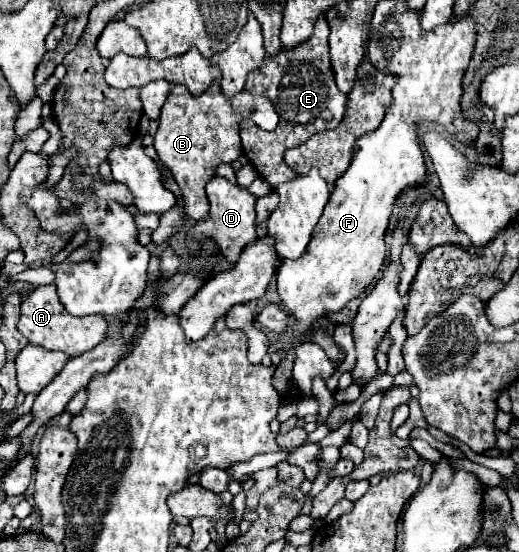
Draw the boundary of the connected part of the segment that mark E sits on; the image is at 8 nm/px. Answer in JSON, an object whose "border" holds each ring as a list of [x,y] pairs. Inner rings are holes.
{"border":[[[321,17],[315,25],[313,35],[309,41],[299,45],[299,49],[293,51],[281,51],[275,57],[267,57],[263,63],[263,69],[257,69],[247,79],[247,91],[249,93],[261,93],[265,95],[279,113],[279,127],[271,133],[265,131],[241,131],[241,143],[243,153],[253,163],[257,173],[271,185],[277,187],[281,183],[293,181],[297,173],[289,169],[283,161],[283,153],[287,149],[299,147],[305,143],[311,135],[335,129],[345,113],[347,95],[339,93],[335,85],[335,77],[331,73],[331,61],[329,61],[329,25],[325,17]]]}

